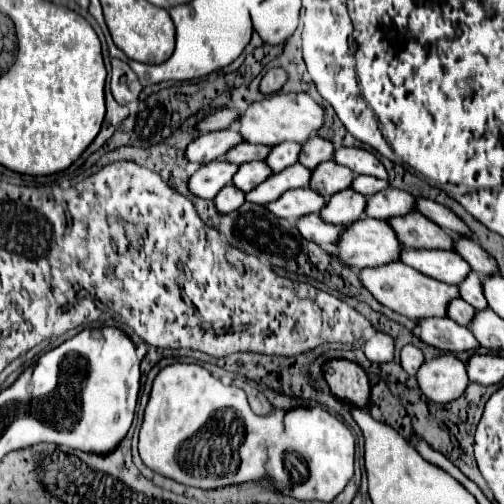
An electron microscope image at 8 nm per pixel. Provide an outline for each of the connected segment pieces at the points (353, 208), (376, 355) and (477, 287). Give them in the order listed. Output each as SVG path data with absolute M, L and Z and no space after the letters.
M345 188L327 200L327 204L319 212L319 218L323 218L323 222L335 224L335 226L341 226L341 224L347 226L363 214L365 200L367 198L363 194L359 194L351 188Z
M377 332L371 340L365 342L363 352L371 362L389 362L393 358L393 352L395 352L393 338L389 334Z
M471 272L461 284L459 284L459 296L469 302L475 310L483 310L487 308L487 300L483 298L483 290L481 290L481 278Z

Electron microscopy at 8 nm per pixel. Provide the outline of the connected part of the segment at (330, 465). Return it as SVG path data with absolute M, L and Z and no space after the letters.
M183 362L165 366L153 380L139 430L141 460L175 482L219 488L271 476L283 494L321 502L331 502L351 480L353 442L347 426L319 406L257 416L243 390L221 384L199 364Z

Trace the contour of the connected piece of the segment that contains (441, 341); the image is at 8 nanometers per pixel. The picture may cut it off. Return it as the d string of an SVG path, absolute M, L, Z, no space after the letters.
M423 318L417 320L419 340L447 352L461 352L479 348L479 342L467 326L459 326L451 318Z

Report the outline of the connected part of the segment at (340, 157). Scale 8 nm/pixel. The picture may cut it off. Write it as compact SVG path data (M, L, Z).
M339 146L333 154L333 160L341 166L347 166L353 174L369 174L369 176L387 180L387 172L385 172L383 164L377 160L377 156L373 156L371 152L367 152L363 148Z

